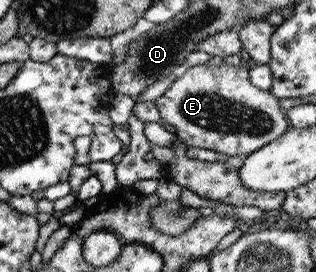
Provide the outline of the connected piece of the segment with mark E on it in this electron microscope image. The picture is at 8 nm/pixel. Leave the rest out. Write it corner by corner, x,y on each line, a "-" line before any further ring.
222,63
219,66
216,65
196,65
189,68
182,69
181,73
177,76
175,81
171,84
171,87
167,89
165,94
161,98
155,100
155,107
157,107
157,121
161,126
165,126
167,129
174,131
176,136
185,144
200,149
215,151
219,154
224,154
227,157
246,157
253,152
264,148
266,144
272,143
273,140
279,139
290,127
288,119
285,118
281,108
279,106
279,100
271,95
265,89
256,88
250,81
249,72
245,68
240,68
239,65
233,66
226,63

